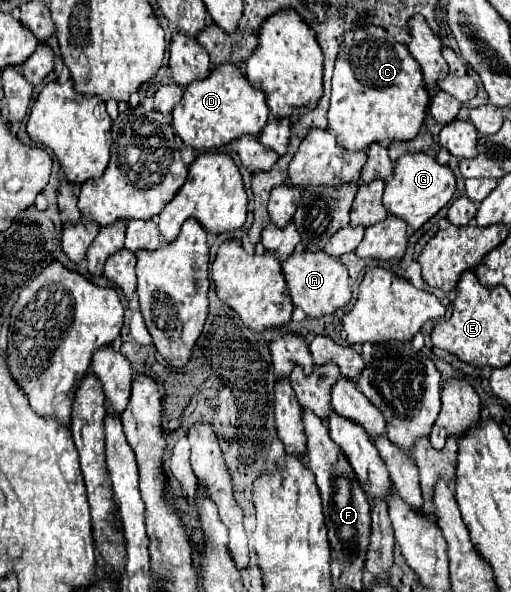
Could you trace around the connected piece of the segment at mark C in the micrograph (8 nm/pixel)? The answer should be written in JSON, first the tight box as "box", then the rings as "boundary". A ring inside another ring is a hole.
{"box":[329,26,429,150],"boundary":[[[361,26],[349,32],[349,40],[341,40],[339,56],[335,62],[335,72],[331,80],[331,106],[329,106],[329,128],[341,146],[349,150],[365,150],[371,142],[391,142],[391,140],[411,140],[423,120],[429,106],[429,92],[423,86],[423,74],[415,58],[409,54],[407,46],[393,40],[389,32],[381,26]]]}

